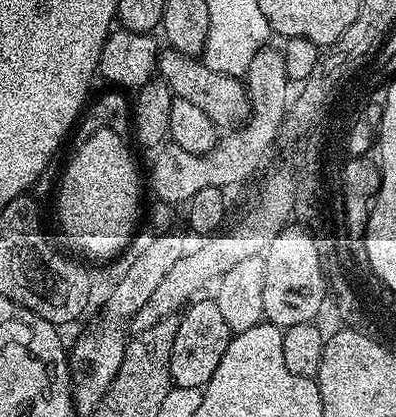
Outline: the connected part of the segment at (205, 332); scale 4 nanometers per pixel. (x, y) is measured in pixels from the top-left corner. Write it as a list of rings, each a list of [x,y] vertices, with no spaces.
[[[204,296],[193,301],[179,315],[178,332],[174,336],[174,352],[170,352],[170,376],[177,387],[184,390],[196,390],[207,386],[214,376],[218,364],[233,336],[232,329],[222,317],[222,311],[211,297]]]

